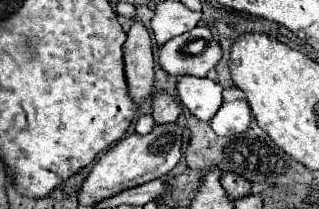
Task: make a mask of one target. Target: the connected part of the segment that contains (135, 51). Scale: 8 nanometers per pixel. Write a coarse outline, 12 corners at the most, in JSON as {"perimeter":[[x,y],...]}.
{"perimeter":[[133,22],[123,44],[129,96],[141,106],[153,90],[151,34]]}

